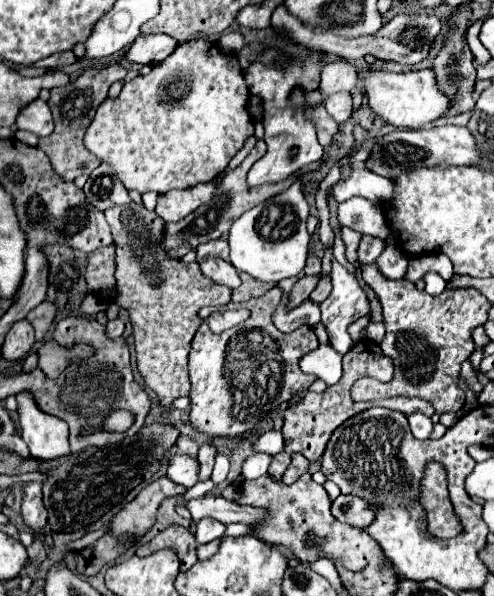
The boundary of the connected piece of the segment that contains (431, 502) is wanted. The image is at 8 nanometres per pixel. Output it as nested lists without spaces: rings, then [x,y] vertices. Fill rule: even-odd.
[[[430,461],[424,469],[424,479],[420,481],[420,497],[418,501],[422,503],[426,511],[426,529],[430,535],[438,539],[452,539],[462,533],[462,525],[458,515],[454,513],[454,507],[448,499],[448,479],[446,479],[446,469]]]

